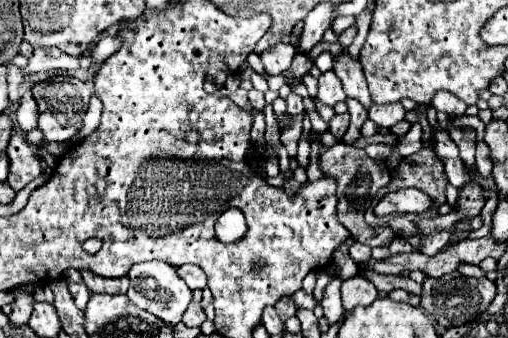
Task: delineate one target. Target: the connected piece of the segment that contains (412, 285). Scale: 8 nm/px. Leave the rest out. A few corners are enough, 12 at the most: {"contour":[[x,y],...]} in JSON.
{"contour":[[365,272],[361,276],[371,280],[377,290],[391,292],[403,288],[421,296],[421,284],[403,276],[387,276]]}

